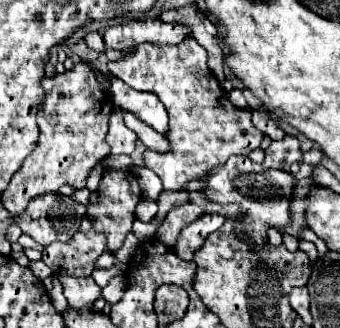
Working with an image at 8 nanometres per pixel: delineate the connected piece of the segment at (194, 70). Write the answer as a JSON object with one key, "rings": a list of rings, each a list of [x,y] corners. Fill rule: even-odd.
{"rings":[[[187,37],[183,45],[137,45],[135,51],[127,53],[125,57],[109,61],[109,73],[123,79],[133,89],[155,93],[167,107],[169,131],[165,133],[165,139],[169,141],[169,151],[159,153],[155,149],[145,149],[143,153],[145,167],[161,177],[163,189],[167,191],[179,191],[185,183],[195,181],[197,177],[205,177],[213,167],[223,165],[231,155],[249,157],[251,151],[261,147],[263,133],[251,123],[251,115],[243,115],[237,107],[231,105],[229,99],[225,99],[225,91],[207,67],[207,51],[193,37]]]}

